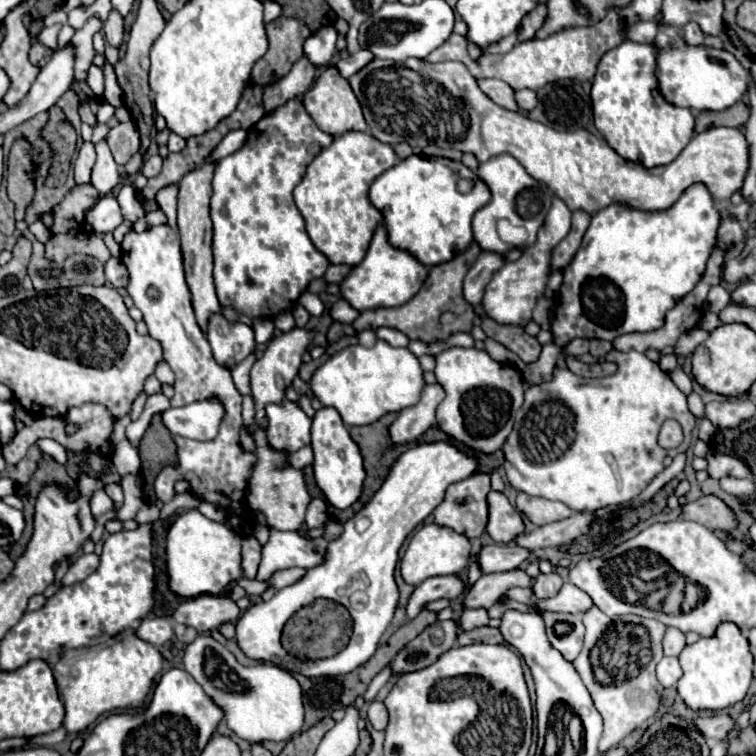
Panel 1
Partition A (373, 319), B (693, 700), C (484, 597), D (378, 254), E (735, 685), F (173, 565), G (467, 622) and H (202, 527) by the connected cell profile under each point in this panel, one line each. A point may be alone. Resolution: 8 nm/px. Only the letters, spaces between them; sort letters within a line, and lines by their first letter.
A
B E
C
D
F H
G

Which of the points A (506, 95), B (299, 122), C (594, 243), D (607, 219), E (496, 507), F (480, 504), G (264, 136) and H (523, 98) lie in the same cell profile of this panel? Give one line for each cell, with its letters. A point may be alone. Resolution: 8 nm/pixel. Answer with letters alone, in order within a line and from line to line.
A
B G
C D
E
F
H

